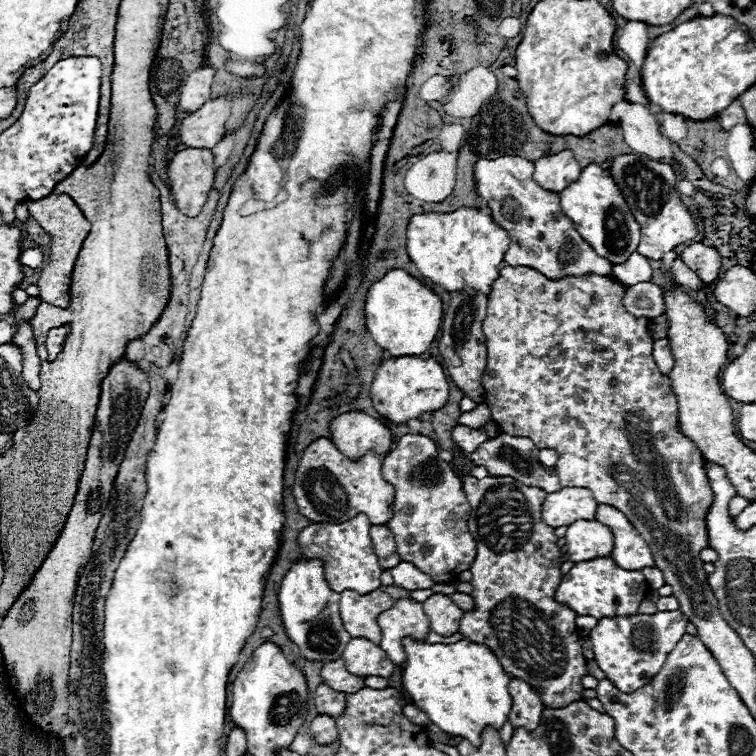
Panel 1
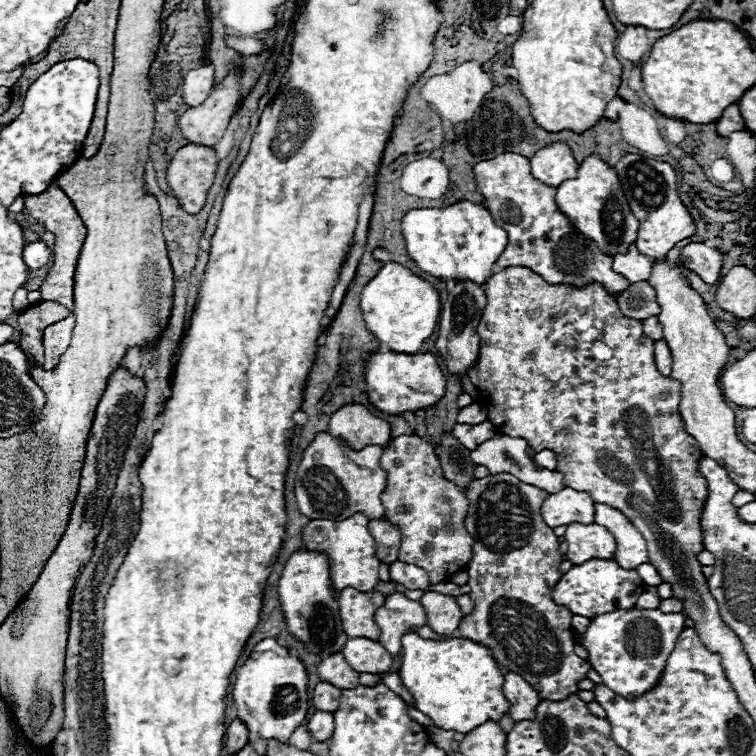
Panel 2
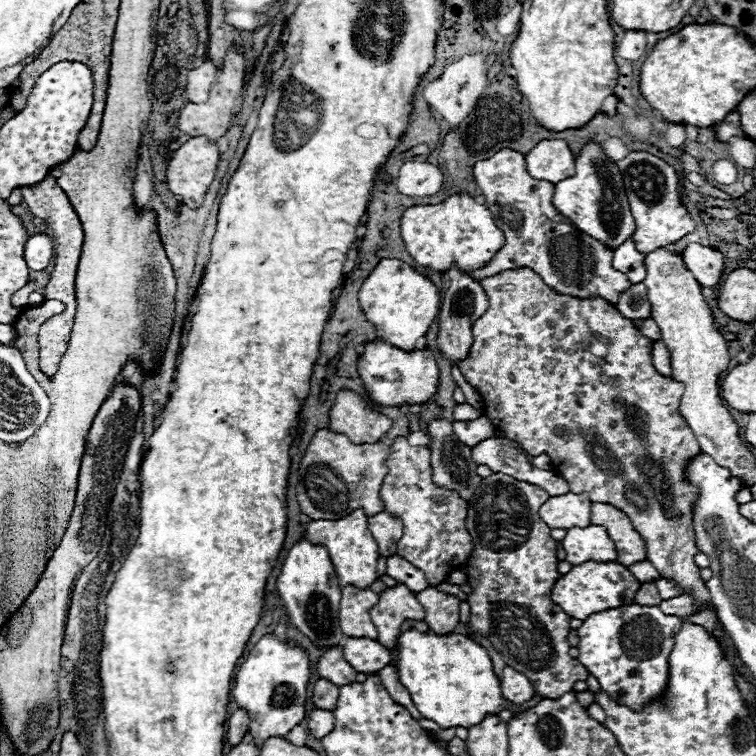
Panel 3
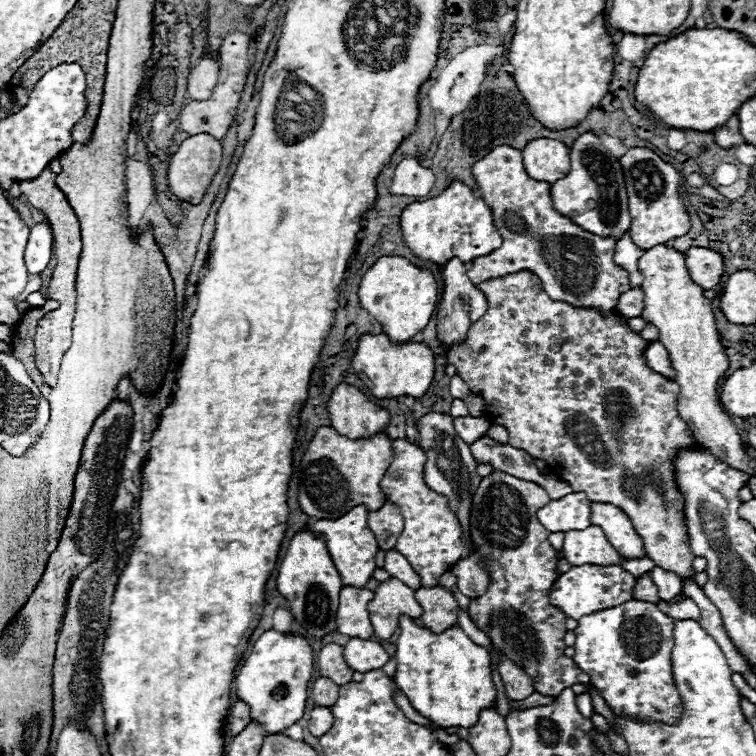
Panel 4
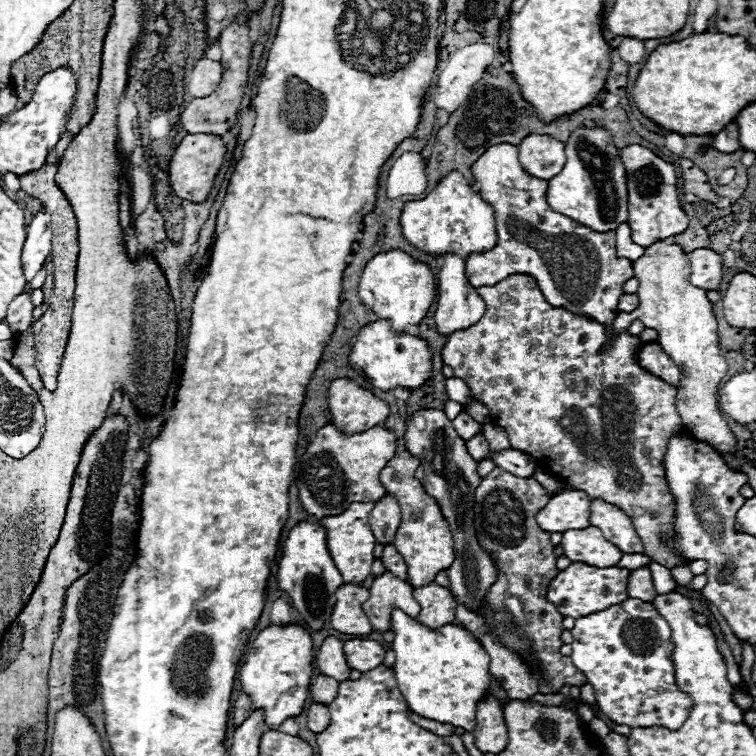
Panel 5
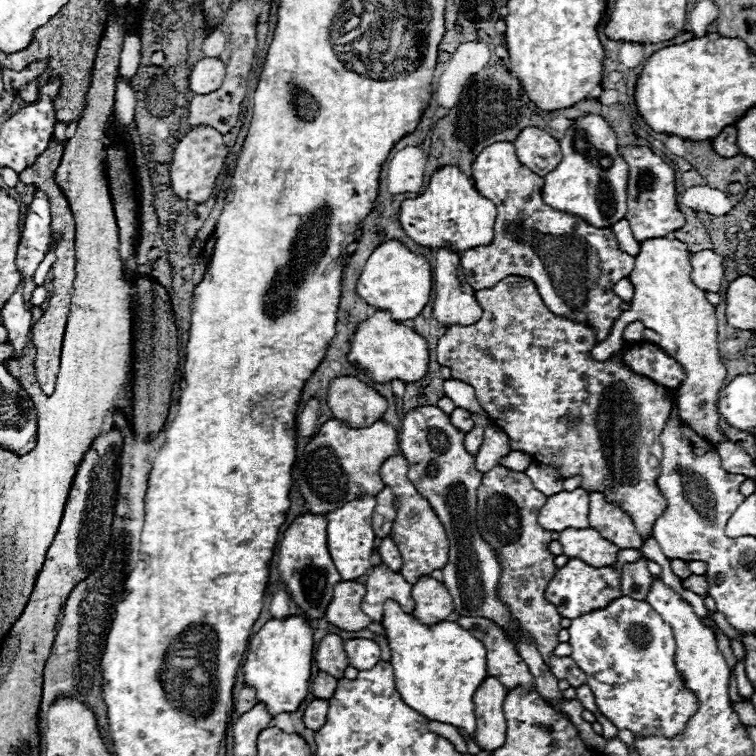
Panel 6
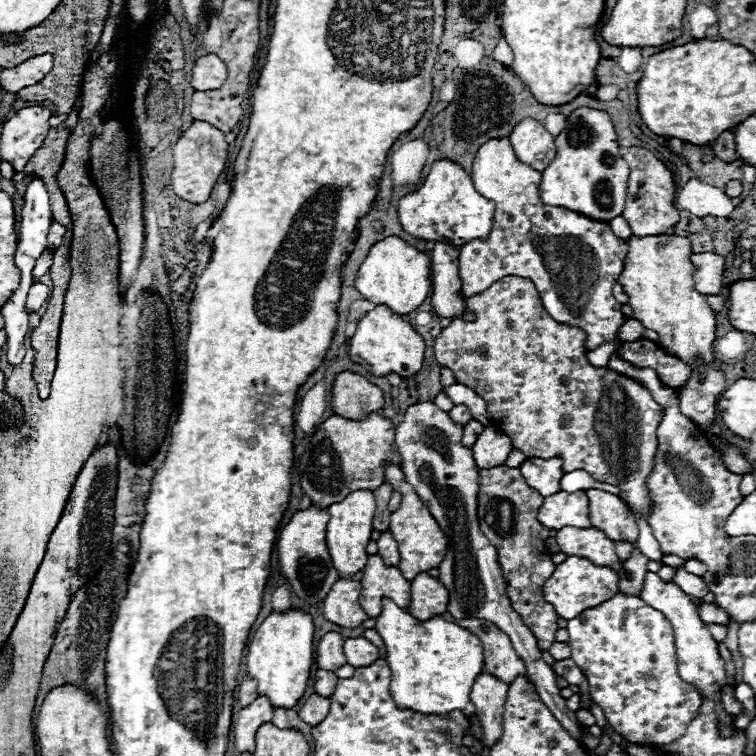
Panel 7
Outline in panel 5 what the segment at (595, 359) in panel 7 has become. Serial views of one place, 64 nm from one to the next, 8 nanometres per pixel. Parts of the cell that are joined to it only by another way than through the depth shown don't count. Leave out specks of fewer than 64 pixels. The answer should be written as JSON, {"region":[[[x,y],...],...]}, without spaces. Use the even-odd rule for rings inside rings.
{"region":[[[658,240],[646,246],[644,254],[634,262],[634,278],[638,280],[638,308],[632,312],[620,312],[612,324],[612,332],[624,332],[634,320],[644,322],[646,328],[654,328],[658,332],[660,346],[682,372],[676,394],[676,410],[686,430],[690,430],[694,438],[708,442],[720,454],[736,450],[734,434],[718,408],[718,390],[728,372],[728,364],[720,350],[712,302],[706,298],[706,290],[692,286],[688,280],[688,254],[678,244]]]}

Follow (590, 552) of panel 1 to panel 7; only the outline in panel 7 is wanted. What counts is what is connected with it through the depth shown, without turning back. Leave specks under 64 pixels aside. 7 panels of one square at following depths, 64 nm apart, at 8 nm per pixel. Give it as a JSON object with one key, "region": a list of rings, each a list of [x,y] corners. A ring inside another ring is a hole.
{"region":[[[564,526],[556,532],[556,542],[568,556],[588,558],[596,566],[614,566],[618,562],[614,542],[598,528]]]}

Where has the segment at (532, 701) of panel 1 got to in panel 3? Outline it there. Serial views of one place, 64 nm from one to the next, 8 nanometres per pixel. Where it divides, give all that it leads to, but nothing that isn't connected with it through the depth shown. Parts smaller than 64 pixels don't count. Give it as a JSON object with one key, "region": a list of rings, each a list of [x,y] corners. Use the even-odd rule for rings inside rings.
{"region":[[[504,666],[504,676],[502,676],[502,696],[514,704],[522,704],[530,700],[536,694],[532,682],[520,674],[518,670]]]}

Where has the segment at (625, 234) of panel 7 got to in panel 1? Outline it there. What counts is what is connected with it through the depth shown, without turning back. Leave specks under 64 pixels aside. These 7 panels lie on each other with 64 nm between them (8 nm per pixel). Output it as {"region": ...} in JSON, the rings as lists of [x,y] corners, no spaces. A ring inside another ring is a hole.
{"region":[[[634,252],[632,256],[628,256],[626,262],[614,266],[614,276],[628,286],[638,284],[638,282],[650,282],[652,266],[646,256],[640,256],[638,252]]]}

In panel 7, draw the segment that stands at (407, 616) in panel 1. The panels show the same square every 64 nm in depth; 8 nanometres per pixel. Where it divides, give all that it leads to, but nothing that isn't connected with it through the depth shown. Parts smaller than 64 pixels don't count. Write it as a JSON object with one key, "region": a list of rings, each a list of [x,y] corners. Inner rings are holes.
{"region":[[[368,554],[360,584],[360,606],[370,618],[380,614],[380,600],[384,596],[394,600],[400,608],[408,608],[410,604],[410,582],[400,574],[396,566],[384,564],[378,554]]]}

